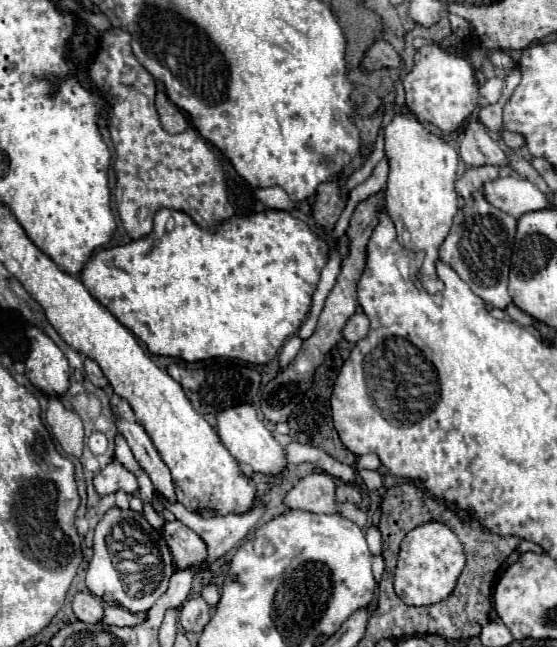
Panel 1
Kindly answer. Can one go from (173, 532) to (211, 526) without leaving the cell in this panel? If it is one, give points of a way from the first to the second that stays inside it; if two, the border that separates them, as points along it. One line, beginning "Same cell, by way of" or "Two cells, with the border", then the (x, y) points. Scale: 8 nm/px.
Two cells, with the border (176, 520), (180, 520), (184, 525), (187, 525), (206, 542), (208, 560), (204, 564), (204, 569)

